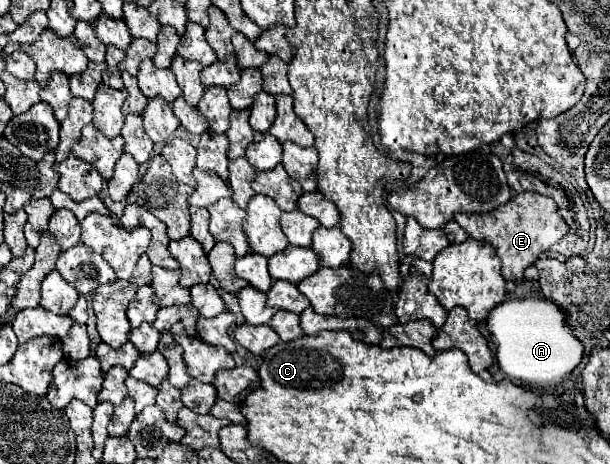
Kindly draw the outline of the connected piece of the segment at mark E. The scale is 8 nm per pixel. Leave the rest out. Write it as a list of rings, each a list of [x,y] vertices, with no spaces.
[[[537,192],[517,194],[507,204],[487,214],[455,214],[455,222],[467,232],[467,236],[475,240],[485,240],[495,246],[497,256],[503,264],[501,274],[505,280],[521,280],[525,268],[535,264],[539,254],[547,252],[569,232],[569,226],[557,210],[557,204]]]

